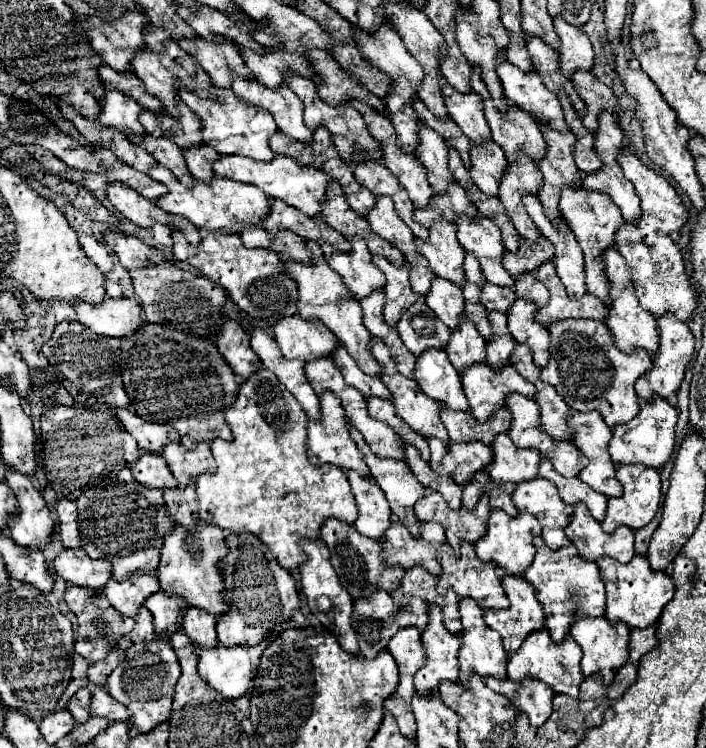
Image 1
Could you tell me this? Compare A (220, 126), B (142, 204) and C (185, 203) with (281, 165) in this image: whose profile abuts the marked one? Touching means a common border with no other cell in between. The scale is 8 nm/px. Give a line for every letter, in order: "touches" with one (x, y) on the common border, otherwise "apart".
A: touches (248, 156)
B: apart
C: touches (245, 182)

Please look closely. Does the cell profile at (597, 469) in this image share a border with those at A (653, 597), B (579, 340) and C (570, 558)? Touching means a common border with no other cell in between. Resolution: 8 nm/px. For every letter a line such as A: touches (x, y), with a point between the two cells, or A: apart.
A: apart
B: touches (601, 416)
C: apart

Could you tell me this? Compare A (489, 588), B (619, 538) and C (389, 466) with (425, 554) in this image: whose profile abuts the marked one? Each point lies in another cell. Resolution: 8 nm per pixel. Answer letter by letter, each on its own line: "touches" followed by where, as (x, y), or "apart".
A: touches (438, 560)
B: apart
C: touches (407, 527)

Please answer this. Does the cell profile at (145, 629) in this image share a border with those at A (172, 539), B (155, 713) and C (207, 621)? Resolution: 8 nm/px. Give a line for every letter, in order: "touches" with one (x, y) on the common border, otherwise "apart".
A: apart
B: touches (140, 641)
C: apart

